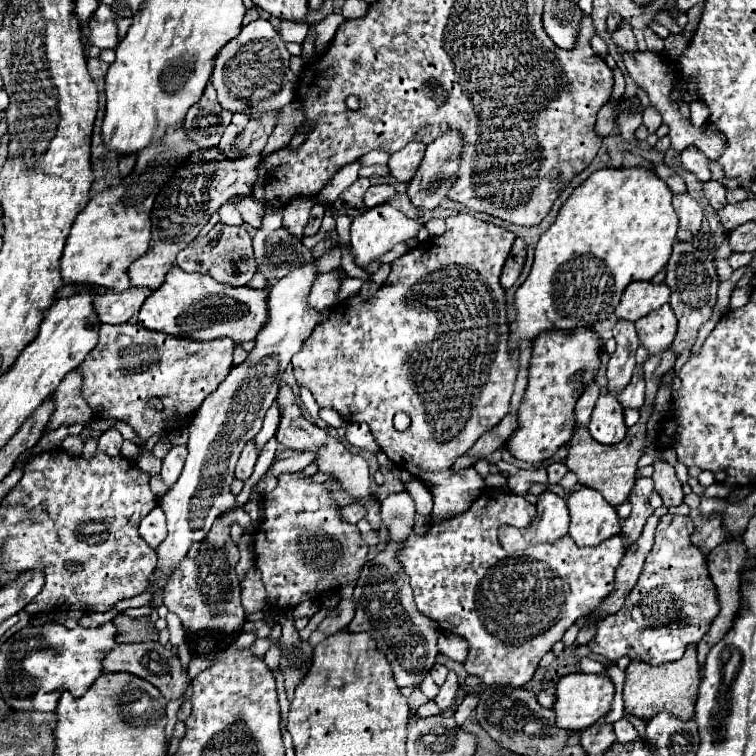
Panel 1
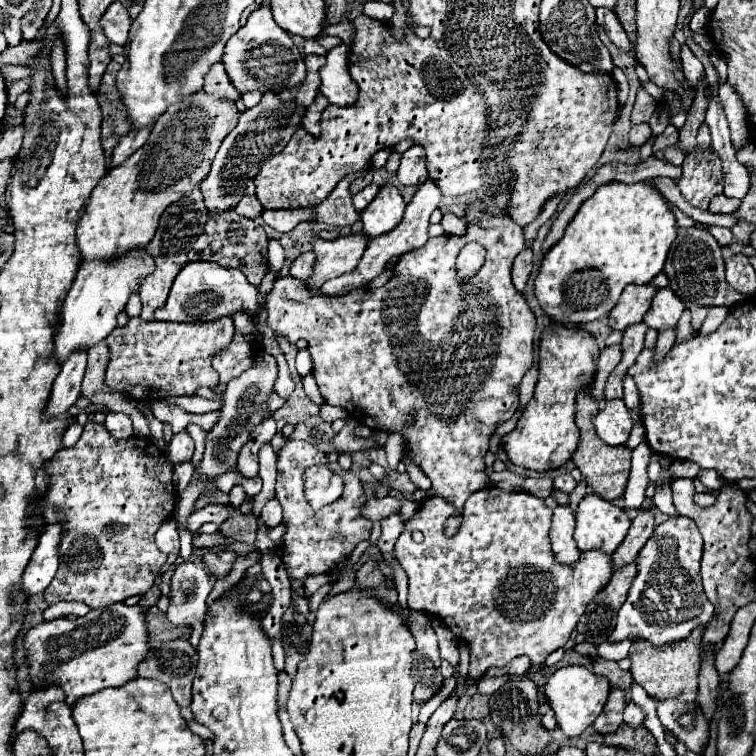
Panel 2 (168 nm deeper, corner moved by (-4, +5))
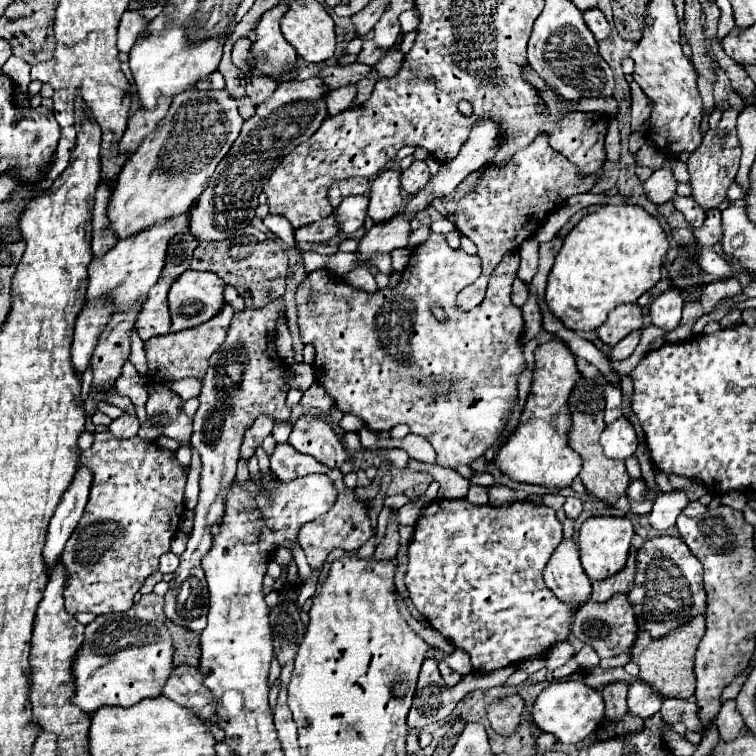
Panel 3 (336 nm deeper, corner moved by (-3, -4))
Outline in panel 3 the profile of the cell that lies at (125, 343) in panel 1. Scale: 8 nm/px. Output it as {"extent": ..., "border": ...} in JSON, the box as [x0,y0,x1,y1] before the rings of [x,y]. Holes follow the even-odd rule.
{"extent":[144,305,234,383],"border":[[[224,305],[224,309],[220,309],[220,313],[212,321],[206,321],[204,325],[198,325],[196,329],[184,329],[180,333],[168,333],[168,335],[148,339],[144,349],[146,349],[148,369],[150,369],[148,373],[150,383],[164,383],[164,381],[182,379],[182,377],[202,379],[208,369],[210,355],[216,353],[226,339],[232,315],[234,315],[234,309],[230,305]]]}

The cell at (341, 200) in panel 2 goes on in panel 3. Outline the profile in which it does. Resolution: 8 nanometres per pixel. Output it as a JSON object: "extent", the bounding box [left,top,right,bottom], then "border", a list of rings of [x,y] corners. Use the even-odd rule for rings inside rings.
{"extent":[294,217,338,243],"border":[[[326,217],[324,221],[318,221],[318,223],[312,223],[312,225],[304,225],[300,227],[296,233],[294,233],[294,239],[296,243],[300,241],[316,241],[316,243],[322,243],[322,241],[328,241],[332,239],[334,235],[338,235],[338,229],[336,229],[336,221],[334,217]]]}

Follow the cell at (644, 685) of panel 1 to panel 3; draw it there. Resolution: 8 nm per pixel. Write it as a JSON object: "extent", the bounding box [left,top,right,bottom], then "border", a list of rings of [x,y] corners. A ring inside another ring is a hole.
{"extent":[632,617,704,699],"border":[[[694,617],[684,625],[684,629],[676,629],[676,633],[668,633],[668,637],[652,639],[648,633],[638,633],[638,639],[632,649],[632,661],[640,667],[640,679],[648,681],[662,697],[680,697],[688,699],[694,695],[696,677],[694,677],[694,653],[698,649],[700,639],[704,637],[704,617]]]}

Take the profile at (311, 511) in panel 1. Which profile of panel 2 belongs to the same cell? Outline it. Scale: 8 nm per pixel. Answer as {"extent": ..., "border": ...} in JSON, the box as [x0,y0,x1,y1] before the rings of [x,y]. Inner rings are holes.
{"extent":[275,440,371,584],"border":[[[287,440],[277,458],[277,494],[275,494],[275,498],[283,506],[281,524],[285,526],[283,546],[279,548],[279,556],[283,560],[289,580],[299,580],[301,584],[309,576],[329,574],[337,564],[341,564],[353,552],[353,548],[359,542],[369,540],[369,534],[371,534],[371,520],[363,518],[359,512],[359,508],[367,500],[363,486],[355,474],[341,470],[335,462],[329,464],[329,468],[333,472],[337,472],[345,482],[345,490],[343,490],[341,498],[321,510],[313,510],[311,504],[305,502],[303,474],[305,474],[305,468],[309,468],[313,464],[329,464],[329,462],[321,450],[317,450],[313,444],[303,442],[303,440]]]}

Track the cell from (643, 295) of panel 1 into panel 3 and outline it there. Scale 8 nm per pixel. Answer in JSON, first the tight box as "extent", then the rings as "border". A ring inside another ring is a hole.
{"extent":[596,303,642,347],"border":[[[636,303],[618,305],[608,313],[608,319],[596,329],[596,335],[602,343],[614,347],[626,335],[642,327],[642,309]]]}

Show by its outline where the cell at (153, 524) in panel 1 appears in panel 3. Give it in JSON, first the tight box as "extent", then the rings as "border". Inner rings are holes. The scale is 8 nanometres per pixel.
{"extent":[160,553,178,575],"border":[[[166,553],[160,557],[160,571],[166,575],[166,573],[172,573],[174,569],[178,567],[178,555],[174,553]]]}

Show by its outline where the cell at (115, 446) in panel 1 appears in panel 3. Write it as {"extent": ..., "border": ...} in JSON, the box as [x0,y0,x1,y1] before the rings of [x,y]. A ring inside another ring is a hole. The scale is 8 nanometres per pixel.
{"extent":[110,413,140,439],"border":[[[124,413],[122,417],[118,417],[118,419],[114,419],[110,423],[110,433],[116,439],[130,439],[130,437],[134,437],[138,433],[138,429],[140,429],[138,417],[136,415],[128,415],[128,413]]]}

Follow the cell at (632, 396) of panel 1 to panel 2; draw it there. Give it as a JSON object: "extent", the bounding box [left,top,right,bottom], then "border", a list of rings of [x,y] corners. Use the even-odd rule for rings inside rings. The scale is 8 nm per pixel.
{"extent":[653,328,675,362],"border":[[[663,328],[657,336],[657,344],[655,344],[655,356],[653,360],[655,362],[661,362],[665,358],[665,354],[673,348],[673,342],[675,342],[675,330],[669,330],[669,328]]]}

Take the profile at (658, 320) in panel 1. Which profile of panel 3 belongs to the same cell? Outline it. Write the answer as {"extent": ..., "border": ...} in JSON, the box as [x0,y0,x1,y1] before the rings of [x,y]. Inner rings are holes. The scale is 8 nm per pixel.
{"extent":[650,287,684,331],"border":[[[678,287],[666,289],[650,305],[652,323],[656,327],[666,329],[666,331],[676,329],[680,325],[680,319],[682,319],[682,305],[684,305],[684,299],[682,299],[680,289]]]}

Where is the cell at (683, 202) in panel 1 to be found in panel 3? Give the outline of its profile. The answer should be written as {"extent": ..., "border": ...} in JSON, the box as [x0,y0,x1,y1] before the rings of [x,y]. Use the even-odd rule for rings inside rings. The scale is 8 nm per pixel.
{"extent":[688,109,740,211],"border":[[[726,109],[722,113],[722,119],[716,129],[708,129],[702,145],[696,149],[696,153],[690,155],[688,161],[688,171],[690,171],[690,187],[692,187],[692,197],[696,203],[708,211],[718,207],[726,199],[728,187],[734,183],[734,177],[738,173],[738,163],[740,163],[740,141],[736,133],[736,109]]]}

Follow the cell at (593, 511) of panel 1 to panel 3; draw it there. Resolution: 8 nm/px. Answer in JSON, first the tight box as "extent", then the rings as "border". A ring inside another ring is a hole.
{"extent":[578,517,634,581],"border":[[[592,517],[582,523],[580,535],[578,535],[578,549],[580,549],[580,561],[586,571],[586,575],[592,581],[608,579],[616,575],[620,569],[624,569],[628,561],[628,553],[632,547],[632,537],[634,537],[634,527],[628,519],[618,519],[618,517]]]}

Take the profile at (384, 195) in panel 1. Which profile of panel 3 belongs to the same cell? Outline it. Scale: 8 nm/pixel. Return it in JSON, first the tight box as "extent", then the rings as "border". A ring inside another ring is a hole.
{"extent":[334,197,368,233],"border":[[[344,197],[344,201],[334,209],[334,221],[338,225],[338,231],[342,233],[354,233],[364,225],[368,207],[368,197]]]}

